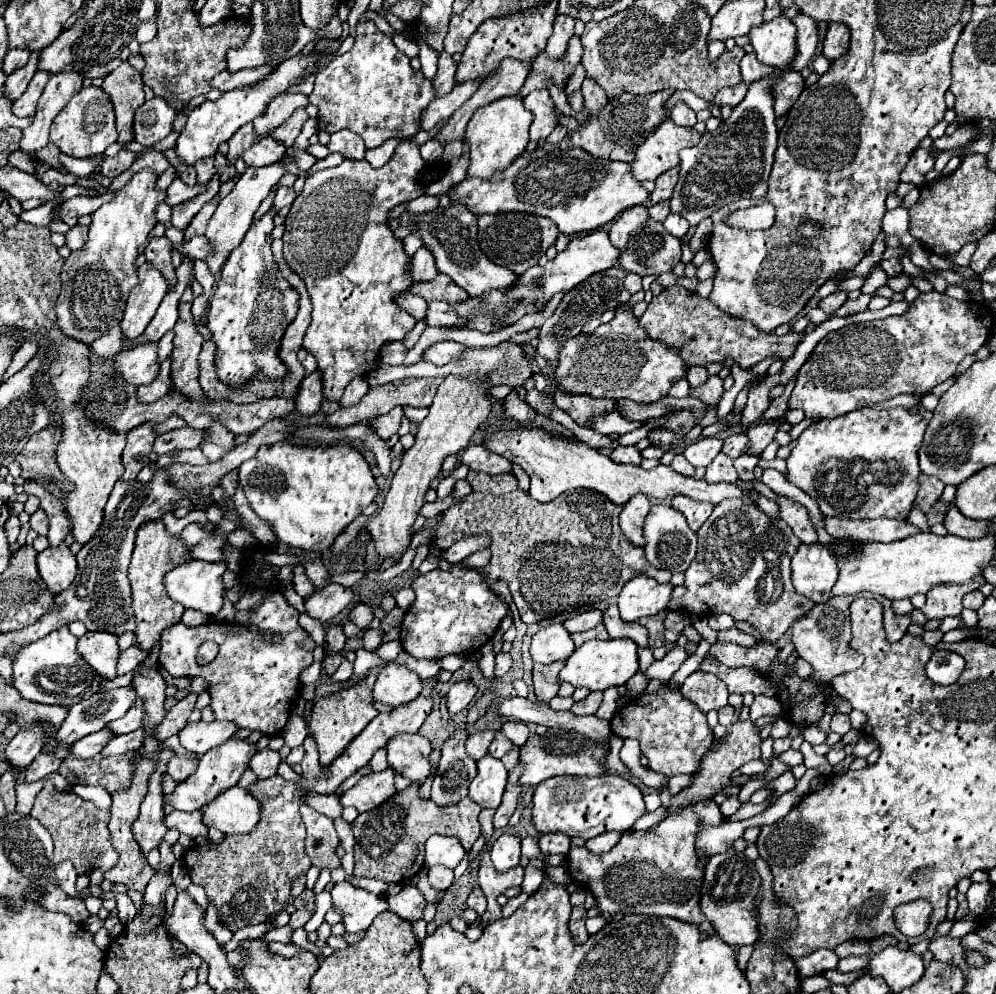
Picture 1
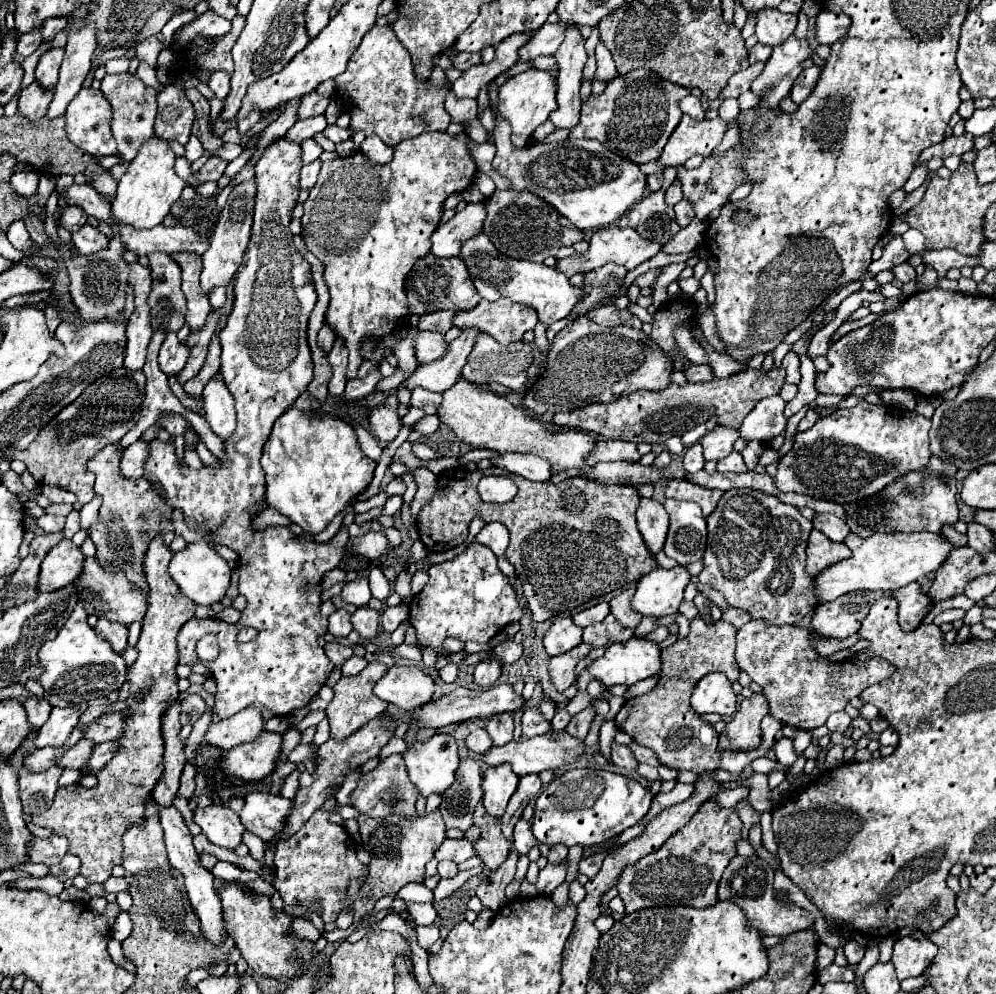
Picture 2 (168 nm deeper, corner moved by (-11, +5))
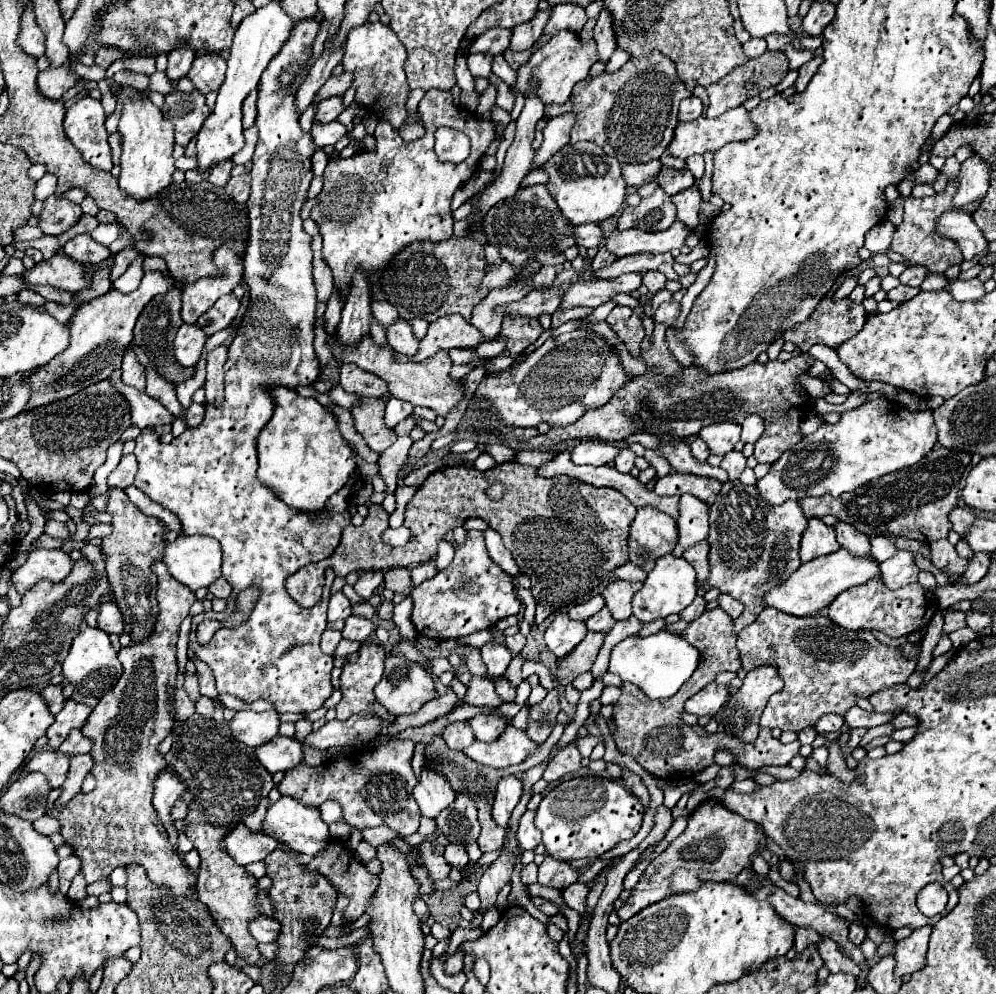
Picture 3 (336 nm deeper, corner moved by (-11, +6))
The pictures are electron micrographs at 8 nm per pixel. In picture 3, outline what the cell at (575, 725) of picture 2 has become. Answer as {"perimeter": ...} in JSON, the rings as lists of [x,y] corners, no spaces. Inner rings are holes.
{"perimeter":[[[570,743],[566,749],[562,749],[562,751],[548,763],[548,767],[546,767],[546,771],[544,771],[544,779],[546,779],[548,783],[552,783],[552,781],[560,781],[562,777],[566,777],[566,775],[570,775],[570,773],[576,773],[576,771],[580,769],[580,759],[582,759],[582,757],[580,757],[576,745]]]}

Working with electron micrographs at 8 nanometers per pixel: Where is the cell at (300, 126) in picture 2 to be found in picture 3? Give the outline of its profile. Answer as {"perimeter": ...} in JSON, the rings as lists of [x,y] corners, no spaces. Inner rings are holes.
{"perimeter":[[[328,97],[328,99],[324,99],[324,101],[318,105],[316,121],[320,121],[320,123],[330,123],[330,121],[334,121],[344,109],[346,109],[346,107],[344,107],[344,103],[342,103],[342,97]]]}

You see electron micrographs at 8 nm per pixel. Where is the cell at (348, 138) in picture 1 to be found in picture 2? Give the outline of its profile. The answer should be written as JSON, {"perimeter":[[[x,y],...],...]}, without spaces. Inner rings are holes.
{"perimeter":[[[328,126],[328,128],[324,130],[324,134],[326,134],[334,144],[340,144],[340,142],[352,138],[350,132],[348,132],[348,128],[338,128],[338,126]]]}

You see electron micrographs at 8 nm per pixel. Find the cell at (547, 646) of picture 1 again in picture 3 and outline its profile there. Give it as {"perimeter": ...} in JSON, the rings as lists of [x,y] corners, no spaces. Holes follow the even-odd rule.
{"perimeter":[[[558,613],[554,621],[548,625],[544,639],[548,649],[556,657],[568,655],[586,635],[586,623],[584,621],[572,621],[566,613]]]}

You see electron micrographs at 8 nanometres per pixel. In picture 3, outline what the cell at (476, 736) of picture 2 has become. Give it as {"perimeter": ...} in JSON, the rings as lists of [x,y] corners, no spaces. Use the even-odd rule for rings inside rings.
{"perimeter":[[[460,721],[446,725],[442,731],[442,737],[450,749],[466,749],[468,745],[474,743],[474,733],[472,733],[470,725],[460,723]]]}

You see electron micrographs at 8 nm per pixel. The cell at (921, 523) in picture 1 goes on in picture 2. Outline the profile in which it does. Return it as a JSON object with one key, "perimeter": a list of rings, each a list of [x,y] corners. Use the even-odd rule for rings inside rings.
{"perimeter":[[[945,525],[942,529],[942,534],[956,546],[956,548],[964,547],[967,545],[968,537],[966,534],[957,532],[953,527]]]}

